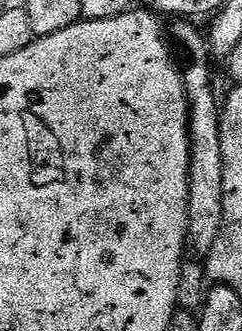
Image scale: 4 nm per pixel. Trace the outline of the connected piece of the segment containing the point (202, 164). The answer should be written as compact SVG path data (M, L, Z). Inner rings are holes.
M189 19L172 22L171 41L185 52L189 66L184 66L181 81L185 85L185 97L189 100L189 202L187 219L189 235L187 245L198 258L208 257L219 231L223 227L223 147L219 147L219 127L221 110L219 93L213 90L213 69L209 66L211 46L204 32L196 29ZM177 44L177 45L176 45Z

